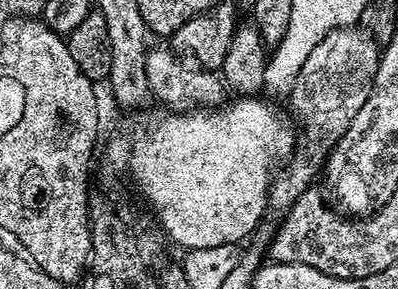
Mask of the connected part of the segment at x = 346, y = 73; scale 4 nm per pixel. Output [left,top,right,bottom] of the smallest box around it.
[269,26,382,214]

